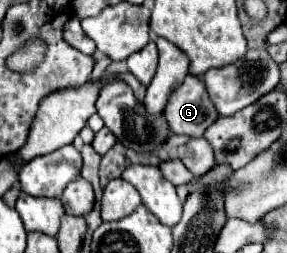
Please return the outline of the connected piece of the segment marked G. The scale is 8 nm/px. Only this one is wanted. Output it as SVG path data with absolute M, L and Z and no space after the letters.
M188 75L184 83L170 95L164 117L176 135L202 137L204 131L218 119L206 85L200 77Z

